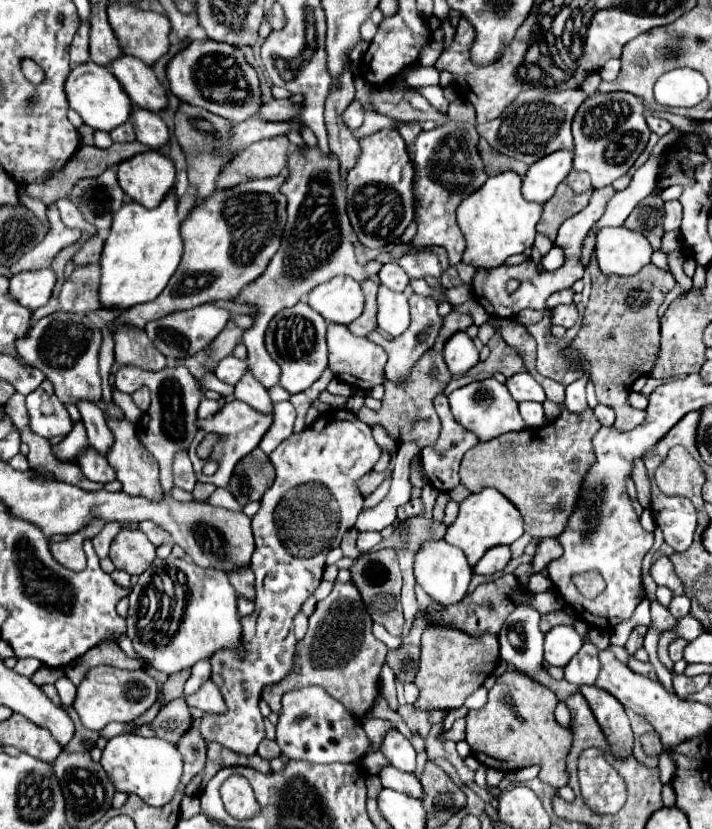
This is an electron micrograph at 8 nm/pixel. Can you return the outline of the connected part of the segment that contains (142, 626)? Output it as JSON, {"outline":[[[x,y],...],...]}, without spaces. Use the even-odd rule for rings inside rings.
{"outline":[[[157,557],[155,563],[139,575],[137,585],[131,587],[125,621],[127,637],[133,641],[137,655],[167,675],[193,667],[199,659],[211,657],[219,649],[241,647],[237,593],[229,583],[229,575],[217,569],[201,569],[187,559]]]}

